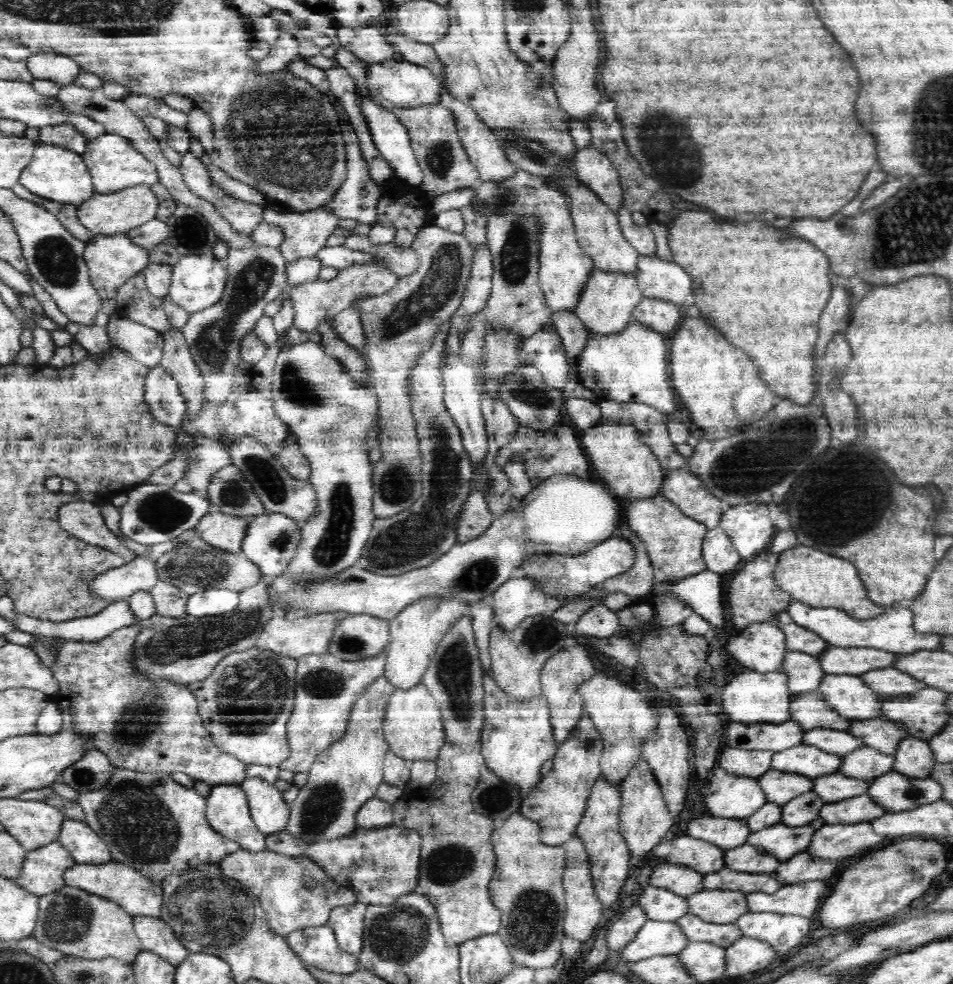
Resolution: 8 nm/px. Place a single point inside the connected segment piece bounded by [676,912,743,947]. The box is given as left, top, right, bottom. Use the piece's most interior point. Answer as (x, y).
(696, 929)

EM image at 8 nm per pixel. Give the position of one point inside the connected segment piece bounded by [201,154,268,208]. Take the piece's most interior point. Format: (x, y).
(236, 189)

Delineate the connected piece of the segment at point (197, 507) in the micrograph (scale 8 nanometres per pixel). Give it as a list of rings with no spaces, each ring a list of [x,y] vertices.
[[[141,483],[128,491],[127,497],[127,502],[120,507],[120,530],[130,540],[145,545],[176,539],[192,530],[210,512],[209,501],[200,493],[178,491],[173,486]]]

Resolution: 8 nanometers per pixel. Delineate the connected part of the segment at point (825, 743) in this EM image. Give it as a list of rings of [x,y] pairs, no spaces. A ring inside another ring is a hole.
[[[827,728],[807,730],[802,743],[816,745],[816,747],[831,752],[831,754],[842,754],[844,756],[864,746],[862,738],[850,734],[848,731]]]

